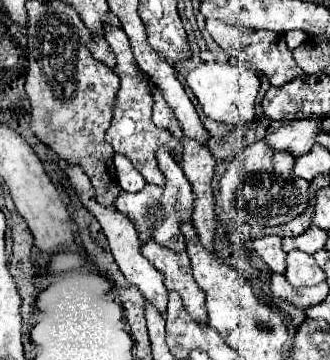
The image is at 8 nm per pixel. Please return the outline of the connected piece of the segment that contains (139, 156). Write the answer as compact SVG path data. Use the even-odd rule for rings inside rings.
M104 24L104 38L110 44L116 64L114 64L114 72L120 78L120 88L114 100L114 118L112 118L112 126L106 130L106 140L114 146L116 152L124 154L130 158L130 162L136 166L136 170L146 178L146 182L150 184L158 184L164 186L164 176L156 164L156 150L158 146L164 146L172 156L176 156L182 150L182 144L178 140L174 140L170 136L170 132L164 132L162 128L158 128L152 122L152 92L150 92L150 84L138 76L138 66L132 58L132 50L128 44L128 38L124 34L122 28L114 28L110 24Z

